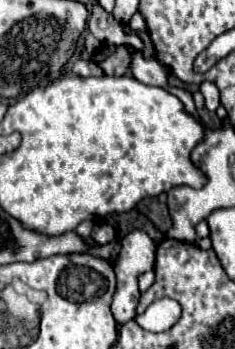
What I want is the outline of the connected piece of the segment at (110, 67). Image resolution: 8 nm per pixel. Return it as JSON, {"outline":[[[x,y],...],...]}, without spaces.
{"outline":[[[119,45],[111,55],[107,55],[101,63],[97,63],[105,75],[125,75],[129,71],[129,49]]]}

